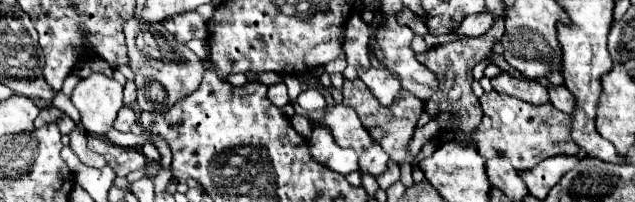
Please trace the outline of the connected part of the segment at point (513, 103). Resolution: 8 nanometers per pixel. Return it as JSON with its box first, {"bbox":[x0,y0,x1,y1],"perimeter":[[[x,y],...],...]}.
{"bbox":[470,91,580,173],"perimeter":[[[498,91],[484,93],[480,97],[480,105],[484,111],[478,133],[470,139],[470,143],[478,145],[478,153],[484,159],[494,159],[498,155],[508,157],[512,165],[522,173],[538,165],[540,161],[554,155],[578,155],[580,149],[570,137],[570,117],[558,111],[554,105],[530,105],[510,95],[502,95]]]}

